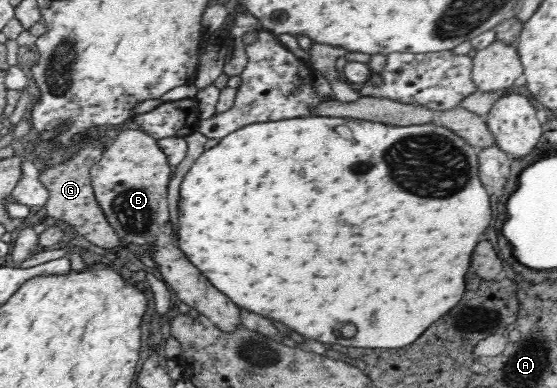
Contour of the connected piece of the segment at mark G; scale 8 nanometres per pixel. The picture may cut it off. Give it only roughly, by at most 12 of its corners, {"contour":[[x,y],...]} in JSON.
{"contour":[[102,133],[39,179],[48,216],[109,252],[120,238],[95,199],[90,174]]}

